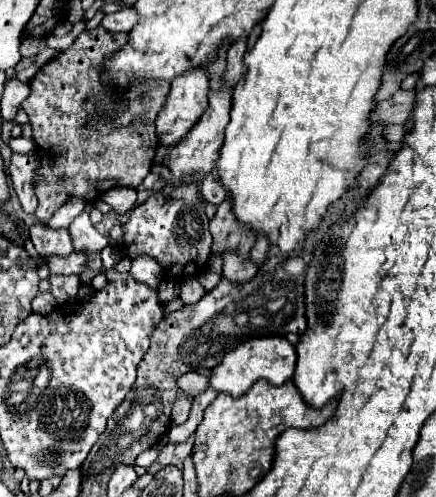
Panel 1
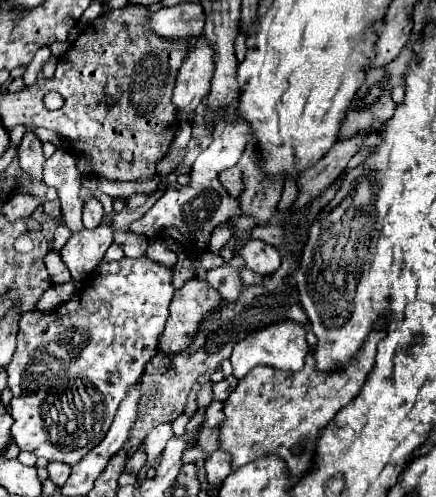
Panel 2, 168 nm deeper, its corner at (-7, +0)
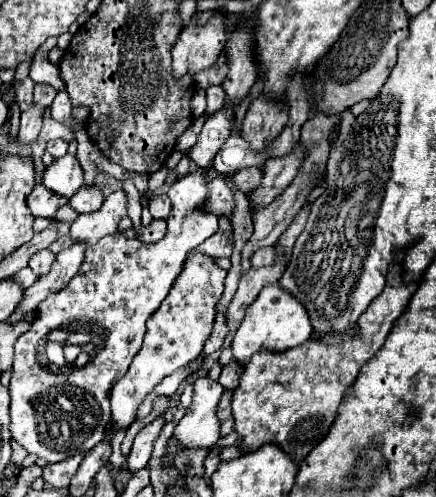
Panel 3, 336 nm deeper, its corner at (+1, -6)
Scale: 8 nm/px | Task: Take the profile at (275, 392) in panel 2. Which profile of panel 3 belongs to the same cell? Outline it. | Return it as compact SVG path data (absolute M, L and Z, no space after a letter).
M394 262L386 276L386 288L360 316L360 334L352 340L340 346L324 346L308 340L304 346L292 348L292 352L254 354L232 394L234 432L240 436L236 448L242 454L248 454L256 452L264 444L276 444L290 454L296 464L300 464L328 434L338 416L338 406L346 396L346 390L354 384L360 368L382 348L392 324L400 318L414 292L416 284L404 284L402 268Z

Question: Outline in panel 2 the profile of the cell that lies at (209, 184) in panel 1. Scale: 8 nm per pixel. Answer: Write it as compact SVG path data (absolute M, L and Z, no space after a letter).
M236 166L230 168L230 170L220 172L220 182L222 182L222 186L228 190L228 194L232 194L232 196L240 196L242 190L244 190L242 172L240 172Z

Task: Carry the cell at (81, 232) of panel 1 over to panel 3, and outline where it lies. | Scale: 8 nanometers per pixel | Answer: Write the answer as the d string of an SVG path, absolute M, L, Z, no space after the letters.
M82 186L80 192L76 196L72 196L72 200L70 200L70 206L78 214L92 214L92 212L100 210L100 204L102 204L102 196L96 186L92 186L92 188Z

